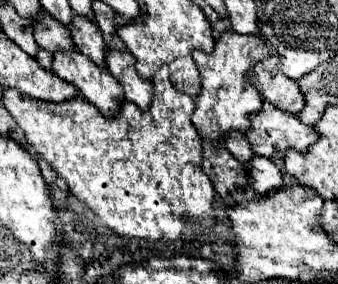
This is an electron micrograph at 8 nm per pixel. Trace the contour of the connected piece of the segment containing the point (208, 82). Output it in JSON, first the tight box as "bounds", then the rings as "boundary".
{"bounds":[192,29,270,141],"boundary":[[[228,29],[216,39],[212,53],[196,49],[192,51],[192,57],[202,77],[202,91],[196,97],[196,111],[192,115],[192,123],[198,133],[210,141],[222,141],[232,129],[244,133],[250,125],[250,111],[258,111],[262,107],[262,97],[256,87],[246,81],[246,75],[258,61],[270,57],[270,49],[264,39],[256,35],[238,35],[234,29]]]}

